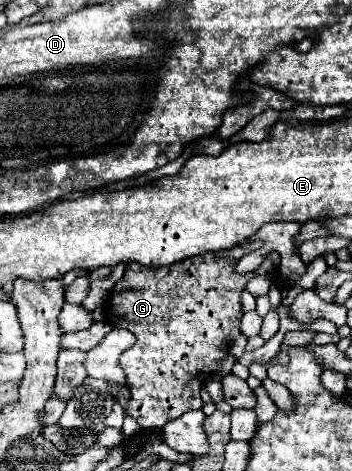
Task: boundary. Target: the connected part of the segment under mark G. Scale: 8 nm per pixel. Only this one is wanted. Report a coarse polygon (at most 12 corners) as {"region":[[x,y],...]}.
{"region":[[261,241],[127,263],[105,319],[141,429],[201,409]]}

